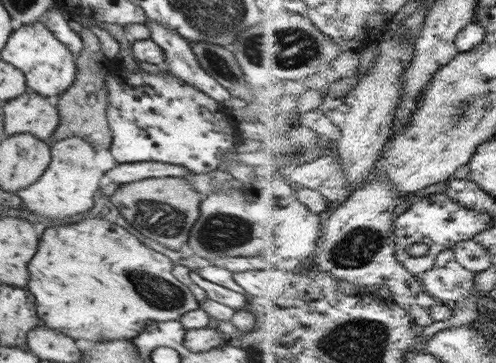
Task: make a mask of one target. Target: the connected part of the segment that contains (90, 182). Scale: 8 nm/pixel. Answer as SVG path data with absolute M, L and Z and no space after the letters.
M79 136L67 137L50 144L51 162L39 180L16 194L25 202L25 208L41 219L69 220L71 216L85 214L93 208L93 196L99 190L102 171L95 162L95 148Z

